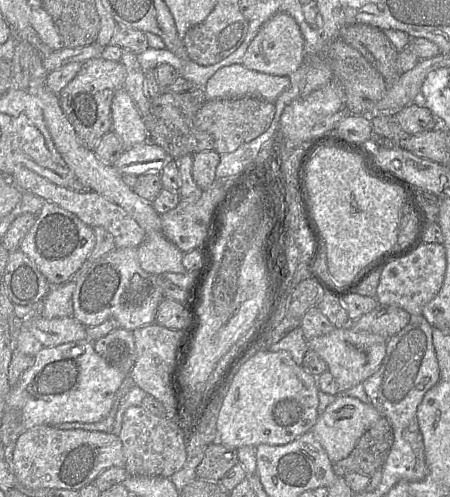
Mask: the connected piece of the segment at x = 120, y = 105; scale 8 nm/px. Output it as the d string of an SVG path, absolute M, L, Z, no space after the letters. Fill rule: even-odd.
M124 88L113 96L111 114L112 131L120 138L126 150L148 140L147 125Z

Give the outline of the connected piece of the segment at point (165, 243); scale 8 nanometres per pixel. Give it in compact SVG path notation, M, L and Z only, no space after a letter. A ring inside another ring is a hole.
M162 233L149 234L138 247L141 268L147 273L186 273L182 264L184 253L171 243Z

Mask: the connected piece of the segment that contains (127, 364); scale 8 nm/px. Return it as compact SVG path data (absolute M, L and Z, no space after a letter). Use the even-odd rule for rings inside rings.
M116 327L108 335L93 342L97 354L116 369L129 374L136 362L133 333Z

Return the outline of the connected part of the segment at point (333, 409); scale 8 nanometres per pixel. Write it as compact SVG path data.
M339 394L336 400L318 416L311 432L324 448L331 462L335 463L348 457L360 437L381 417L372 404L366 404L357 398Z

